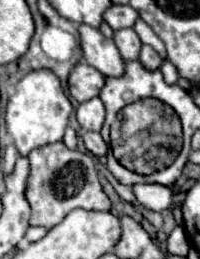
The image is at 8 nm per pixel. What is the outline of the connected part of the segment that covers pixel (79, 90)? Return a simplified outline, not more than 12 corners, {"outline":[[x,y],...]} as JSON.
{"outline":[[85,61],[69,77],[69,93],[77,101],[99,95],[105,75]]}

